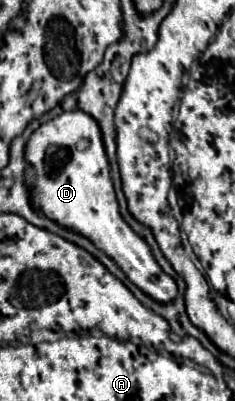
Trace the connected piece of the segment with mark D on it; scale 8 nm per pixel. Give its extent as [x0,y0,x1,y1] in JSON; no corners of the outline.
[26,111,176,303]

